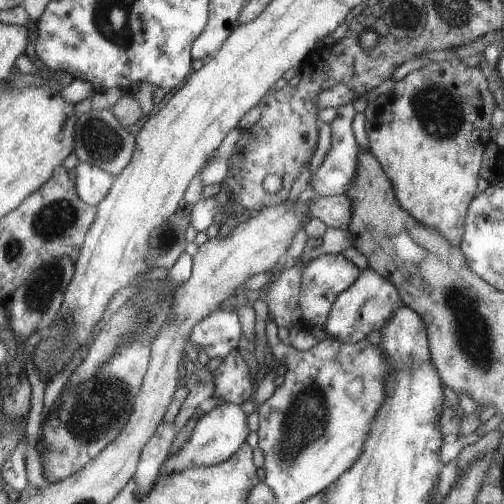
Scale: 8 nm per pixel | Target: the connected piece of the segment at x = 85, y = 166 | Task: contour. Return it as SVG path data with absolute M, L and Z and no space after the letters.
M77 162L74 167L76 194L84 203L95 207L110 190L114 176L91 163Z

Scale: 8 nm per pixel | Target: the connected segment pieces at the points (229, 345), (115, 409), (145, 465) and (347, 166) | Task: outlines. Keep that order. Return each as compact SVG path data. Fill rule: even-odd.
M217 309L194 325L191 342L193 347L203 349L209 359L222 359L231 349L237 349L241 332L234 310Z
M123 341L117 346L110 359L101 365L93 374L78 384L76 389L69 389L63 396L59 395L46 414L44 425L41 429L40 441L42 453L39 460L42 466L43 478L48 483L61 481L70 474L77 473L83 465L93 460L101 450L105 449L126 426L132 413L134 402L140 393L142 378L149 368L150 344L139 341Z
M159 423L153 436L146 442L139 457L138 469L135 470L135 488L133 497L139 500L140 496L153 488L158 476L158 470L166 456L170 453L170 446L175 438L173 423Z
M343 104L336 109L335 118L329 122L331 126L331 142L329 142L329 150L323 156L319 168L313 172L311 179L311 188L319 197L341 195L351 188L353 176L355 176L355 168L357 168L357 152L358 146L355 143L351 122L355 116L352 104Z

